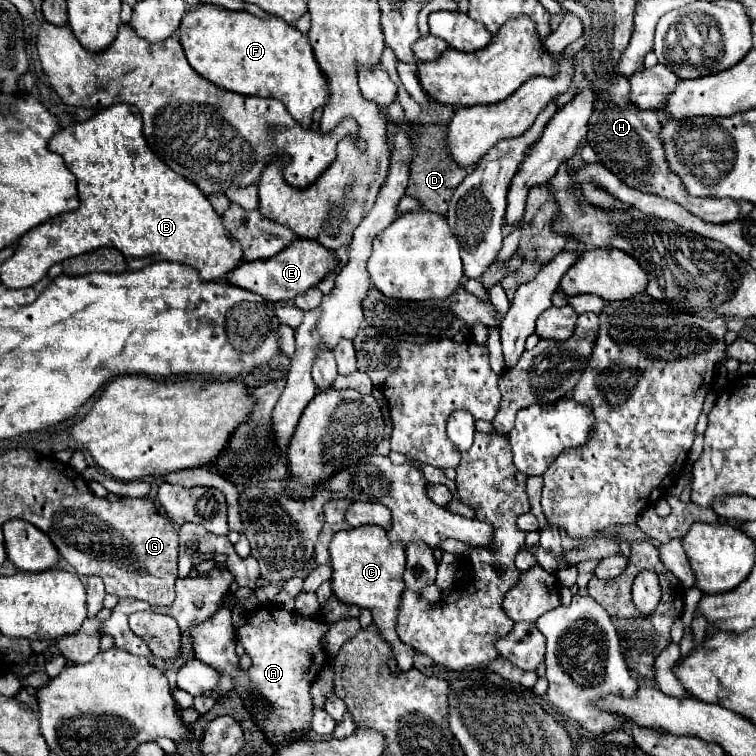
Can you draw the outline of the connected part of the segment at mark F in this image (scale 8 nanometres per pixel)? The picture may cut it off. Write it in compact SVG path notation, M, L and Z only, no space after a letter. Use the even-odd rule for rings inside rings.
M197 4L181 20L179 40L197 74L237 94L281 100L303 128L311 126L311 114L329 100L329 82L315 60L309 38L281 18L257 18L245 10L233 12Z

